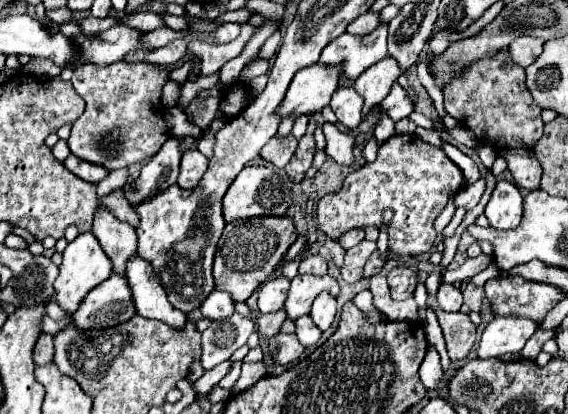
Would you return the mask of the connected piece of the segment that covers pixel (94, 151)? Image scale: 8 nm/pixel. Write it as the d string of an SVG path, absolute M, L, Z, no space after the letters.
M114 62L110 66L84 64L74 70L72 86L86 102L84 114L72 124L68 148L80 160L100 164L108 170L146 162L168 140L164 108L160 102L168 72L154 64Z

